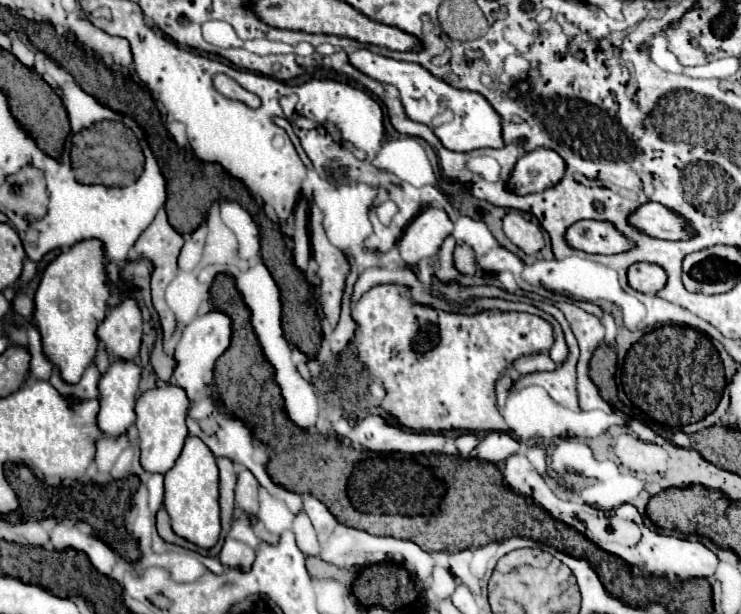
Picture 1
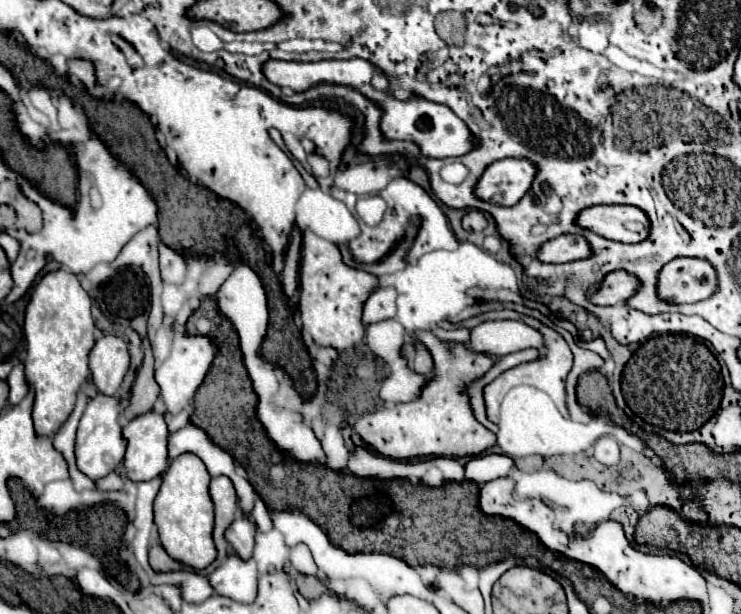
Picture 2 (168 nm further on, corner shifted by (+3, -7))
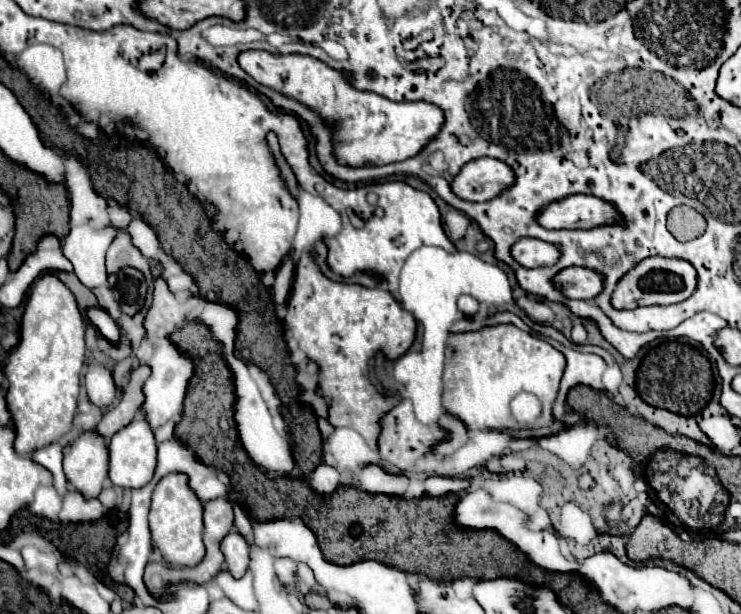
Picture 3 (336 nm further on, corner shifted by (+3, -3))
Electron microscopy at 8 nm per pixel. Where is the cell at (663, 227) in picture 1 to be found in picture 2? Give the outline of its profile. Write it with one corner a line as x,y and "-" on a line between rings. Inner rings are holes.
631,205
591,207
577,217
577,223
619,243
641,243
649,237
649,217

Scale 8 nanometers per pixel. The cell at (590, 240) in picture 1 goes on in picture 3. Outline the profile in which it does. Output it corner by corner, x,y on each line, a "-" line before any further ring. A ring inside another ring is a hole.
517,239
517,243
513,243
511,247
511,255
517,263
521,263
523,267
535,269
541,265
553,265
559,259
559,247
545,243
541,239

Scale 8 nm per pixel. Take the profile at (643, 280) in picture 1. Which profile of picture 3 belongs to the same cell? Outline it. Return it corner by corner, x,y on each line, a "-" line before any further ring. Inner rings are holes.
567,267
553,277
555,287
567,299
595,299
603,289
603,277
585,267

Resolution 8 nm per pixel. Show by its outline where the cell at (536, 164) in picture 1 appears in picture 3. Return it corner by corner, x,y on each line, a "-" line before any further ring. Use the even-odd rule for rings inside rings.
481,157
465,163
453,177
453,193
465,201
489,201
513,183
513,171
499,159

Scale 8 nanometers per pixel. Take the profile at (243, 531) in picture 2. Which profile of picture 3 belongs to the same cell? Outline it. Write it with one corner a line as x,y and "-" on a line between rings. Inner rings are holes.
233,531
223,539
221,551
225,555
227,571
235,579
241,579
247,571
247,565
249,565
249,545
247,545
247,541
239,533

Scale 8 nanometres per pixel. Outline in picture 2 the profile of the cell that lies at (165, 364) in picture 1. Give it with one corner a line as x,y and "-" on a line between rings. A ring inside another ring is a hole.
145,345
145,359
143,359
139,375
137,375
137,379
133,383
131,407
125,409
127,419
133,419
135,415
151,411
157,399
159,399
159,387
157,387
157,381
155,381
153,353
151,353
151,347

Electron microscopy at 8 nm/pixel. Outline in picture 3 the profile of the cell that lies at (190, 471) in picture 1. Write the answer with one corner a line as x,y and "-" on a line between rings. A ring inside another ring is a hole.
167,475
157,483
149,513
149,529
155,547
163,555
163,561
169,563
169,567
193,567
205,557
205,545
201,541
203,505
197,499
197,495
189,489
185,475

